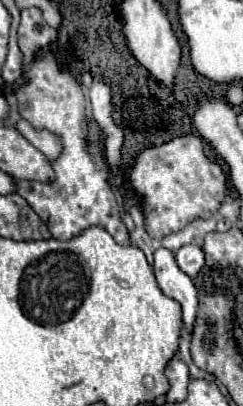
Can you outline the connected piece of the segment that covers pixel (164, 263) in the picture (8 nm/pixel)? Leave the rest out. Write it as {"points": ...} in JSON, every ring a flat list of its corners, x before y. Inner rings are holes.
{"points":[[158,248,154,252,154,276,160,286,160,290,168,296,180,302,184,312,184,326,192,330,194,318,196,318,196,306,198,296,192,280,178,268,174,254,168,248]]}

